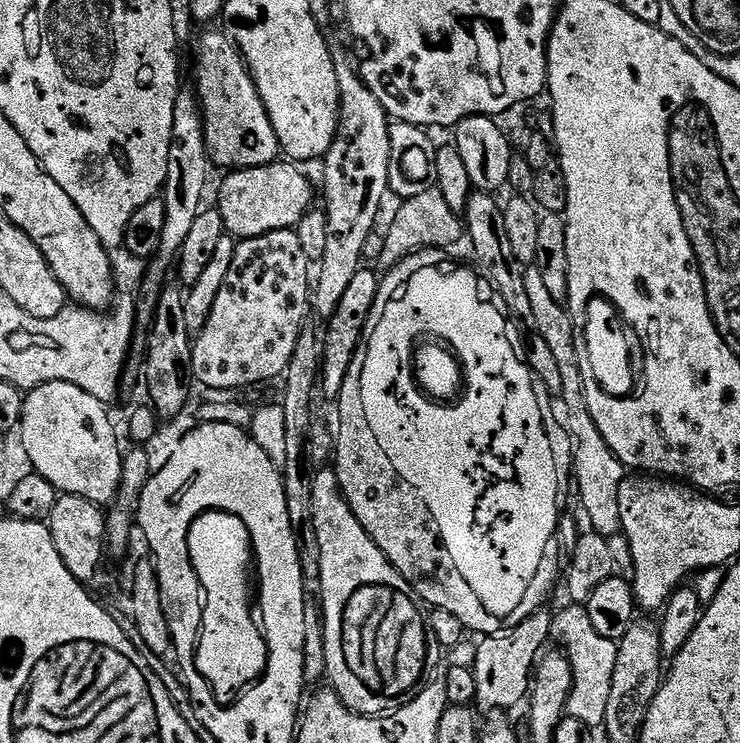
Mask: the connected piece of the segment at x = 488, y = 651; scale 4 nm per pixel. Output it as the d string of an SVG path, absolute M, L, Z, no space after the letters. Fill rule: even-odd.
M539 610L527 616L518 626L507 628L493 636L484 636L476 644L474 671L477 682L475 707L484 714L508 714L511 708L525 703L530 692L530 685L538 657L545 651L544 643L552 636L551 611Z

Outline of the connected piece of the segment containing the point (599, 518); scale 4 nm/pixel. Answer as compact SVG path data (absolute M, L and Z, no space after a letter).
M529 267L525 271L524 281L534 322L538 322L538 334L546 338L546 346L550 346L550 351L554 353L554 359L558 362L558 371L562 373L562 390L558 396L559 399L564 399L564 408L568 411L568 436L572 439L572 460L576 463L576 484L580 487L580 504L584 507L589 522L592 523L589 524L591 531L612 538L615 532L617 535L621 531L618 486L626 478L626 469L604 441L604 432L596 425L597 417L587 409L580 369L578 330L572 324L568 308L551 296L550 289L543 284L542 274L536 267Z

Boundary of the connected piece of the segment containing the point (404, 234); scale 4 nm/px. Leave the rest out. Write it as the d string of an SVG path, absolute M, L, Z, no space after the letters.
M427 188L422 194L407 197L396 212L392 225L388 228L388 237L384 240L384 249L380 252L381 273L390 271L401 259L424 248L448 250L465 235L466 228L461 217L450 210L446 198L442 198L439 188Z

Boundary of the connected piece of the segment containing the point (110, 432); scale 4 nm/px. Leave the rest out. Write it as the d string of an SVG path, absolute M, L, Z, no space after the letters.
M44 383L27 393L18 429L34 466L34 472L45 483L51 484L55 491L63 495L84 497L99 506L108 506L114 502L115 493L106 492L106 460L115 458L118 450L118 436L107 412L107 405L104 405L100 399L87 394L73 383Z

